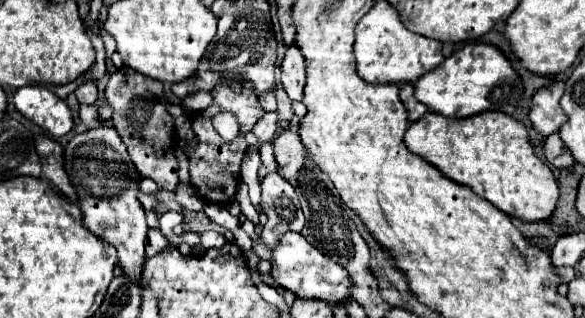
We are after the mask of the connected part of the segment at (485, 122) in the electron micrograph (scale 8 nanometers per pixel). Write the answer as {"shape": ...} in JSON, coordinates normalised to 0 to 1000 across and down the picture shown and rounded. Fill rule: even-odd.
{"shape":[[[730,352],[696,403],[689,453],[703,484],[737,509],[768,566],[802,585],[867,679],[918,698],[938,692],[949,660],[956,585],[945,535],[915,491],[901,403],[860,352],[826,352],[791,377],[768,377]]]}

